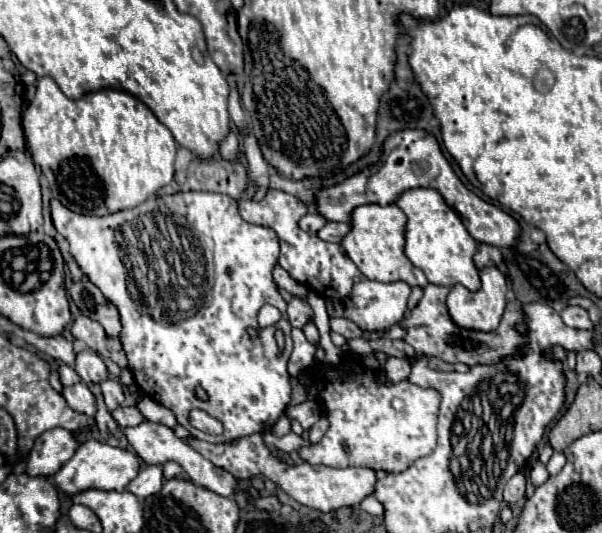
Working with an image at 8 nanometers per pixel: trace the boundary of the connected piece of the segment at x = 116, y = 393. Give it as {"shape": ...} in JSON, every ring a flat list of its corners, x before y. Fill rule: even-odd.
{"shape":[[124,369,118,381,108,379,100,384,103,399,109,411,114,411,124,401,124,385,130,383,130,377,132,377,132,373,128,369]]}

